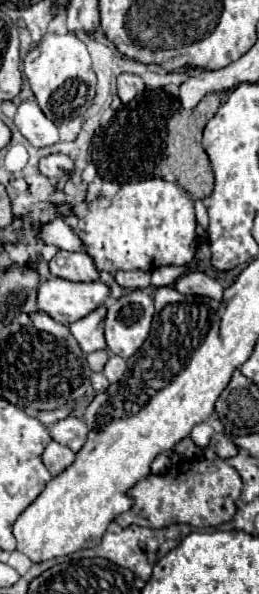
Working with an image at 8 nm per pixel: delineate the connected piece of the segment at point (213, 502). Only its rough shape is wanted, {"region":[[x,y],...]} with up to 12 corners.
{"region":[[203,456],[129,488],[121,528],[219,526],[239,474]]}

